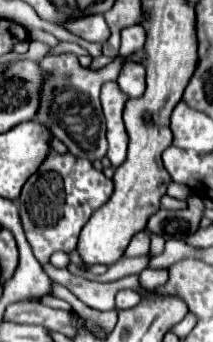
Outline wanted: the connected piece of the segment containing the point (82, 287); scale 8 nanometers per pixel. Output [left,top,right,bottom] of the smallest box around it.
[44,264,138,312]

